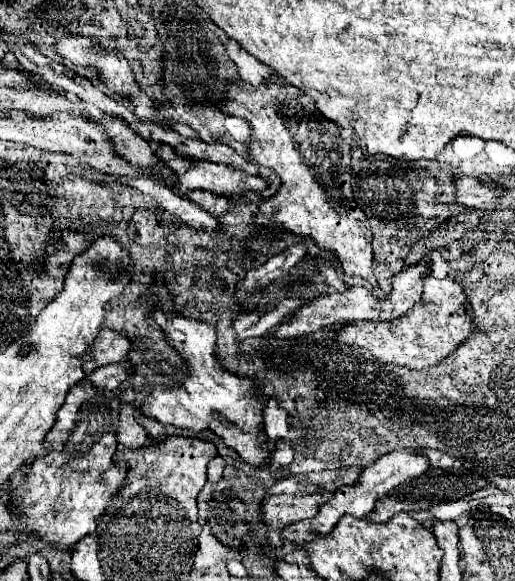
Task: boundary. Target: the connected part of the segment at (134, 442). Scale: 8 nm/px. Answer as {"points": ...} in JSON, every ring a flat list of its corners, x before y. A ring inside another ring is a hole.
{"points":[[130,406,120,410,120,422,114,434,116,434,120,448,142,448,144,444,148,444,146,430,140,424,136,424,134,408]]}

